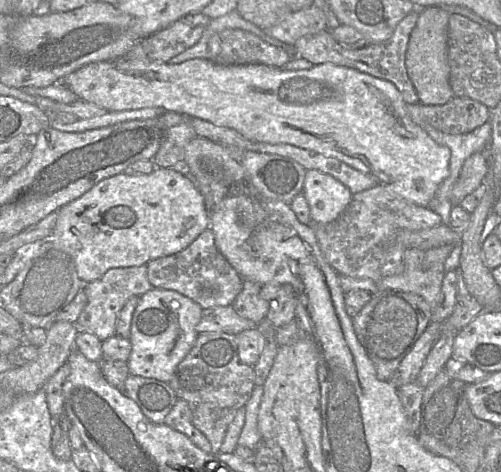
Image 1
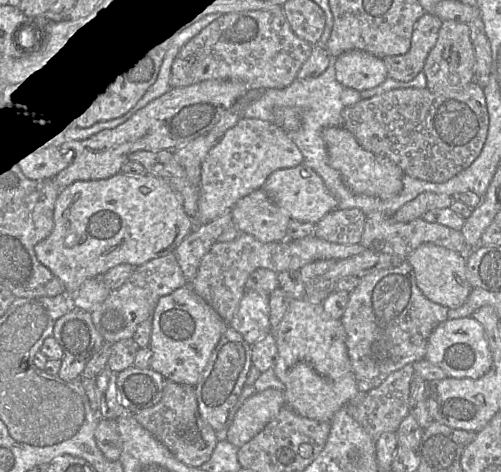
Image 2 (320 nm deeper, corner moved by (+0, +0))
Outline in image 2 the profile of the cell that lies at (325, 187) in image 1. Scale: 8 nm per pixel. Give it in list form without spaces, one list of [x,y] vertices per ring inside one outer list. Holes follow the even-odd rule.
[[[303,164],[273,172],[262,189],[292,220],[300,222],[316,224],[338,207],[337,200],[325,186],[321,177]]]

